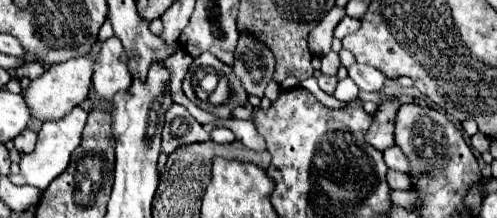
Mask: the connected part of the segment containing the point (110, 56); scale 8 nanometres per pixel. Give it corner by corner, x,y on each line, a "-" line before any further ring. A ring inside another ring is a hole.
114,36
102,44
92,84
94,94
110,104
118,92
128,92
132,84
132,76
124,64
124,48
120,48
120,40

